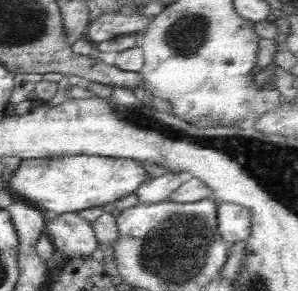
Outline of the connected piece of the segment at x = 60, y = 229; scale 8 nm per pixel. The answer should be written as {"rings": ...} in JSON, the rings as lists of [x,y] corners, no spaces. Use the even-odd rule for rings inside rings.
{"rings":[[[67,213],[47,221],[46,234],[63,257],[87,260],[99,254],[94,229],[78,213]]]}

